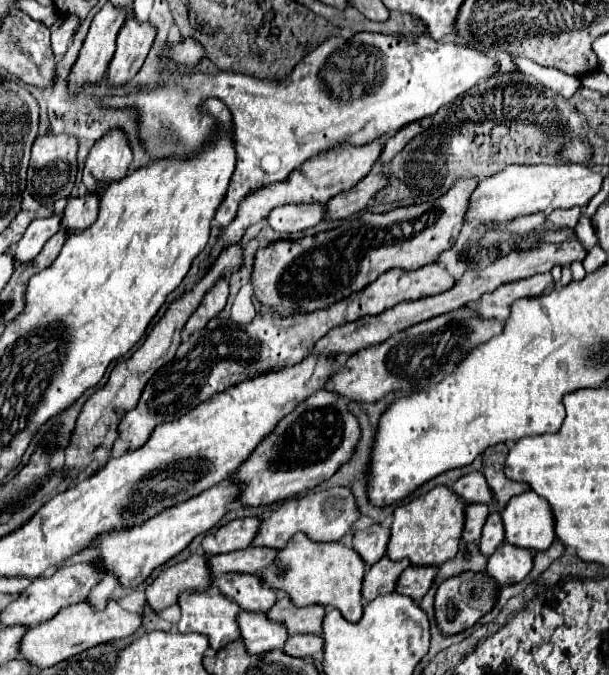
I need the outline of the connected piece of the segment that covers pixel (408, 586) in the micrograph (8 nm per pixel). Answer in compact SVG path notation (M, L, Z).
M409 566L401 574L395 590L411 596L415 602L421 602L421 598L431 588L431 584L437 576L437 570L439 570L437 566Z

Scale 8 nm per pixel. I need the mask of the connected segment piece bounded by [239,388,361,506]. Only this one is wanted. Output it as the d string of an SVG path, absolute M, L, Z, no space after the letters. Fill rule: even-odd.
M319 390L317 394L309 396L303 404L299 404L289 416L285 416L277 428L255 448L255 452L247 458L247 462L239 468L239 478L247 484L241 500L249 506L261 506L261 504L273 504L277 500L287 500L291 496L297 496L305 490L313 490L321 482L329 480L341 464L351 460L357 444L361 438L361 426L353 412L349 412L347 402L335 394L333 390Z

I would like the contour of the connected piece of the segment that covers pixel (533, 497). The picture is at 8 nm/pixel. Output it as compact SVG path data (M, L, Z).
M533 490L513 496L501 512L505 540L509 544L545 550L555 540L555 516L551 504L541 500Z

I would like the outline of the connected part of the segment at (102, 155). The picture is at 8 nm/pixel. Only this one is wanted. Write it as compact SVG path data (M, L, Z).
M109 130L89 152L83 170L83 182L89 190L101 190L111 180L119 180L129 172L133 150L123 130Z

